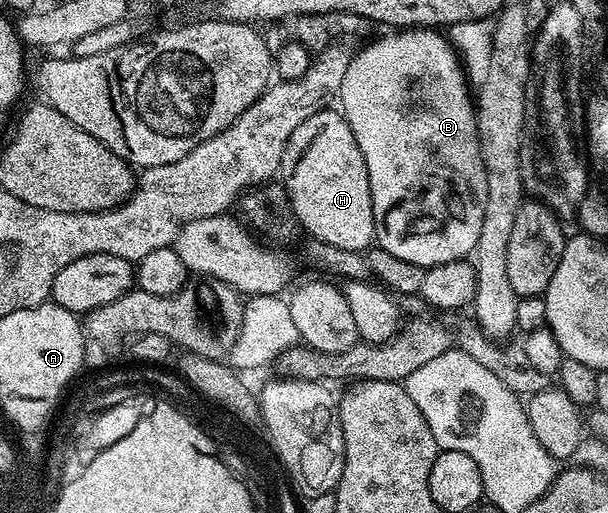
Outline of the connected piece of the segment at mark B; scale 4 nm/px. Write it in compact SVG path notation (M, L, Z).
M410 26L405 30L394 30L389 34L391 36L382 36L379 40L371 42L367 48L362 48L358 53L353 53L350 56L350 65L344 70L344 78L341 86L338 87L338 95L336 97L337 103L340 105L340 111L344 119L348 122L348 126L352 130L352 135L356 138L356 146L360 146L360 150L364 154L364 166L368 166L368 186L370 187L370 194L372 196L372 214L374 215L374 239L377 247L388 250L388 254L396 254L396 258L404 258L404 262L412 262L416 266L428 269L437 264L444 262L452 262L453 260L465 260L473 253L476 242L480 238L480 222L484 222L484 210L482 209L482 201L484 199L484 189L486 187L486 168L482 164L482 151L478 145L478 117L475 116L476 104L472 99L471 93L468 91L468 80L464 75L463 66L460 63L459 57L456 55L455 49L452 47L451 41L445 35L443 37L441 31L435 30L430 26Z

